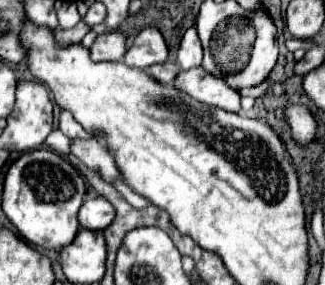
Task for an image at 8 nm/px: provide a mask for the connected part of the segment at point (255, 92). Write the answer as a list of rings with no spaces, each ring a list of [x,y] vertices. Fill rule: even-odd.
[[[267,78],[267,80],[265,80],[263,84],[259,84],[259,86],[251,86],[251,88],[241,89],[240,94],[242,97],[261,98],[261,96],[271,88],[271,84],[273,84],[273,80]]]

